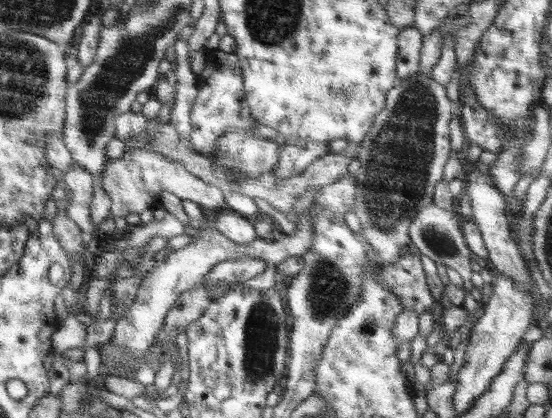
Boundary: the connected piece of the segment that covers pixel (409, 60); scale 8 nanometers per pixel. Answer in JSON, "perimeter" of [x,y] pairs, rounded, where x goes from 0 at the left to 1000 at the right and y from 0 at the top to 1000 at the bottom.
{"perimeter":[[[750,57],[725,74],[721,86],[723,127],[719,127],[716,170],[719,172],[717,196],[743,187],[759,167],[764,98],[766,86]]]}

